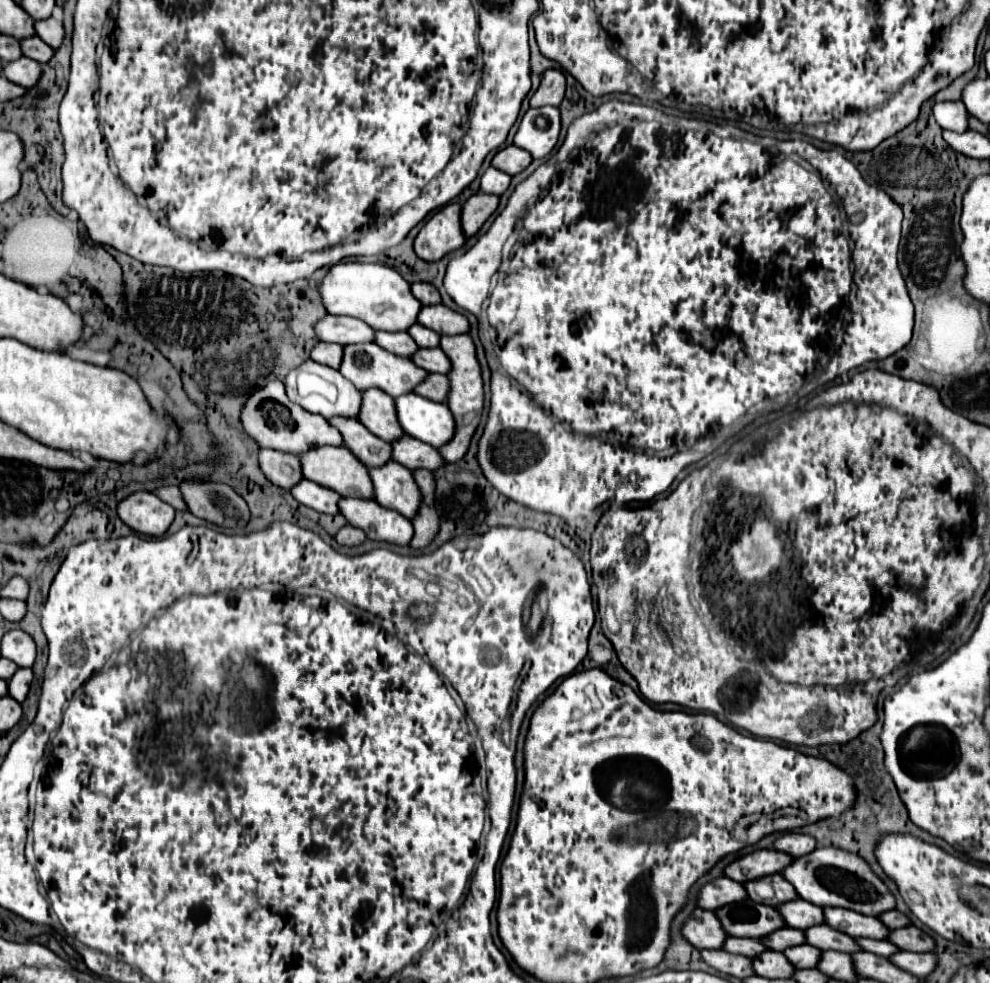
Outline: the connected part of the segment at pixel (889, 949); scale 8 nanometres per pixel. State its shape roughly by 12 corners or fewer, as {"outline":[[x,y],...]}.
{"outline":[[855,939],[863,951],[893,955],[899,951],[887,939]]}

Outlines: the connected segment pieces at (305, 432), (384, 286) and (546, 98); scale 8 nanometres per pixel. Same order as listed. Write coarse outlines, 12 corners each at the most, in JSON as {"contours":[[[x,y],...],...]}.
{"contours":[[[281,381],[249,395],[245,433],[259,447],[297,455],[343,445],[325,417],[285,395]],[[347,261],[321,279],[327,313],[407,331],[421,309],[379,263]],[[547,69],[531,107],[559,107],[565,95],[565,77]]]}

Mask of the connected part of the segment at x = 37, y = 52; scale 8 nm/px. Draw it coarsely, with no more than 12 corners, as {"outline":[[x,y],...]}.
{"outline":[[37,35],[21,41],[21,51],[39,63],[49,61],[53,49]]}

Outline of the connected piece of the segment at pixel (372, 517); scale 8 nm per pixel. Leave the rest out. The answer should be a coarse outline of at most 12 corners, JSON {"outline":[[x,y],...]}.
{"outline":[[341,497],[339,511],[373,541],[407,545],[409,519],[373,499]]}

